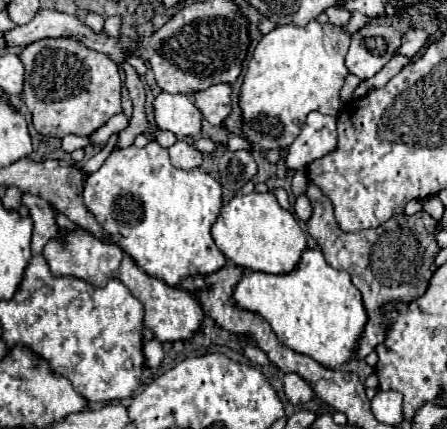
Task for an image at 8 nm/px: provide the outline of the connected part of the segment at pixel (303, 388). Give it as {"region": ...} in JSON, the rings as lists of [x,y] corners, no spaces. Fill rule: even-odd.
{"region":[[[285,374],[283,384],[285,384],[285,394],[291,404],[305,404],[315,398],[311,384],[297,374]]]}

